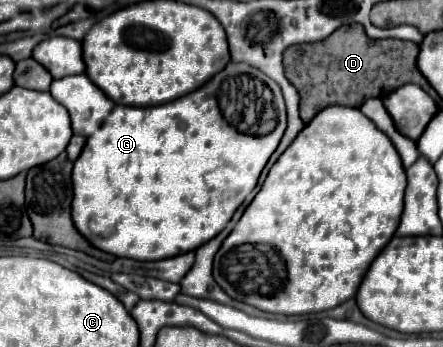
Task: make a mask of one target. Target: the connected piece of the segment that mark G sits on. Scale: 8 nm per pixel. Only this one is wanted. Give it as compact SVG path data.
M229 63L221 73L217 73L209 83L205 83L205 87L199 87L199 91L193 91L191 95L183 95L181 99L175 99L175 101L159 105L159 107L119 107L117 105L111 111L111 115L107 115L107 119L103 121L103 127L99 127L99 131L95 131L87 139L83 153L75 161L71 176L73 187L71 216L73 223L75 223L77 231L81 235L85 235L97 249L113 253L117 257L129 257L129 259L139 259L139 261L141 259L157 261L157 259L167 259L171 255L193 251L199 245L213 239L219 231L223 231L223 227L233 217L237 207L255 189L263 167L267 165L269 157L273 155L273 151L277 149L277 145L285 133L285 123L287 123L285 103L283 103L283 95L281 95L279 85L275 81L271 81L267 75L263 75L259 69L245 65L245 63Z

